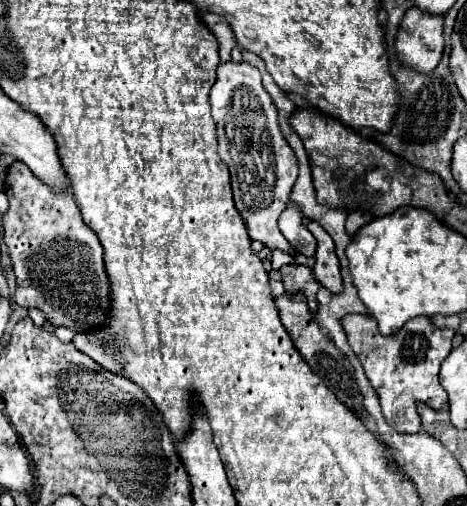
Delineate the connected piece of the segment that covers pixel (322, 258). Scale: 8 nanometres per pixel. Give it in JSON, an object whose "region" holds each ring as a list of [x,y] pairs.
{"region":[[[309,222],[307,228],[317,238],[313,274],[321,286],[325,286],[331,294],[337,294],[343,290],[343,280],[341,280],[341,272],[339,272],[339,260],[335,254],[335,244],[333,244],[331,236],[317,222]]]}

